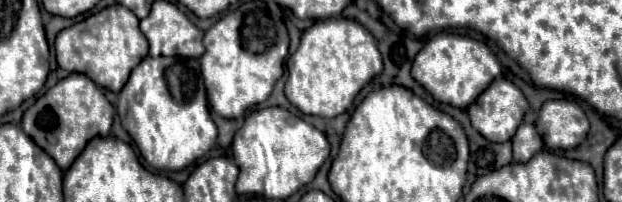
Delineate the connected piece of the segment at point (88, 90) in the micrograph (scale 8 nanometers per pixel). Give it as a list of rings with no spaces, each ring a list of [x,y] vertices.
[[[69,74],[25,110],[21,128],[37,146],[41,146],[57,162],[61,170],[67,170],[91,138],[107,138],[111,134],[113,114],[115,110],[111,102],[89,76]]]

